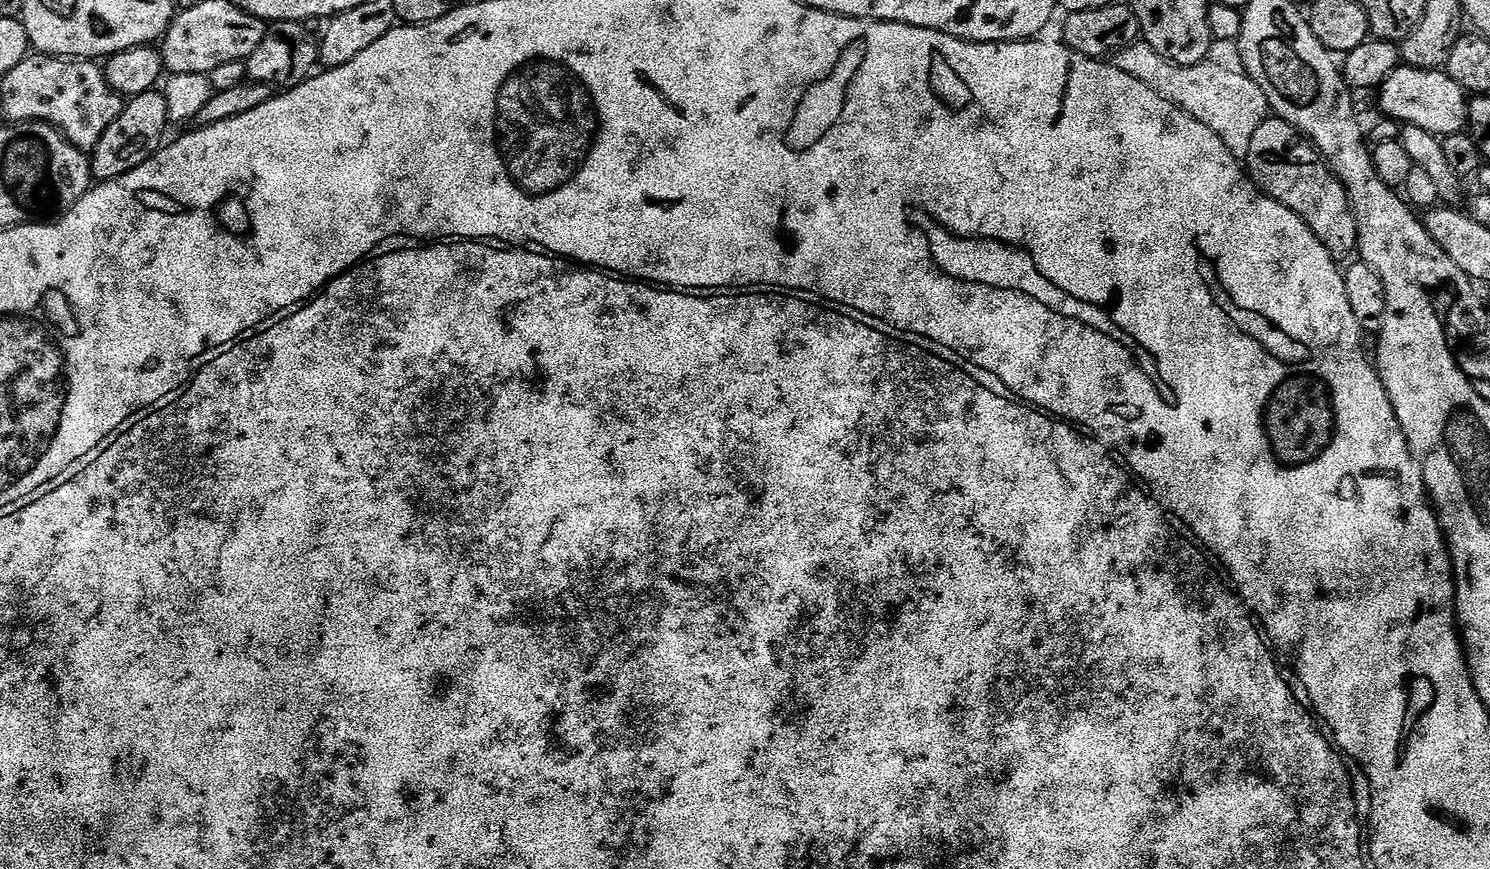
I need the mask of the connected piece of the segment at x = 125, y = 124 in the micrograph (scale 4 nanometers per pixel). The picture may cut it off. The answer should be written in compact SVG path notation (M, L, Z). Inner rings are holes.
M159 91L131 97L121 107L118 118L106 126L106 134L98 142L98 146L90 154L93 177L97 181L113 180L146 162L154 153L159 152L164 131L170 128L167 114L167 98ZM161 139L161 140L160 140Z

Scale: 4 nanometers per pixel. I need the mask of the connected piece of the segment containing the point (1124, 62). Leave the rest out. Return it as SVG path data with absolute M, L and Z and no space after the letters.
M1142 38L1115 53L1114 63L1118 70L1122 70L1122 74L1138 78L1138 82L1150 86L1154 94L1166 98L1166 102L1178 106L1186 114L1190 114L1190 118L1202 122L1202 126L1210 126L1210 130L1214 130L1214 134L1222 138L1236 160L1247 161L1250 142L1258 126L1262 126L1262 122L1270 116L1268 99L1266 94L1262 94L1262 86L1250 79L1247 72L1235 73L1209 62L1178 66L1162 58L1162 54L1158 54L1158 50L1154 50L1154 46L1150 46Z

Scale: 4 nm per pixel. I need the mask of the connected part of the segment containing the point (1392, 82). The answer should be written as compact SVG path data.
M1395 68L1378 89L1378 107L1387 119L1401 125L1417 124L1437 138L1463 132L1469 127L1468 101L1464 88L1458 86L1447 71L1434 68Z

